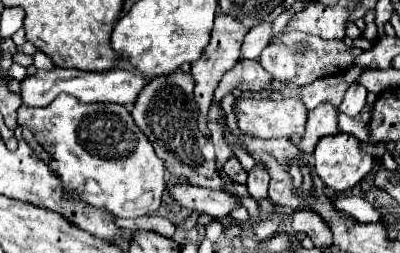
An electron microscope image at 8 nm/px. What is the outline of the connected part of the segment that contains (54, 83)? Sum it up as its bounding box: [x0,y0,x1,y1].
[20,69,146,107]

